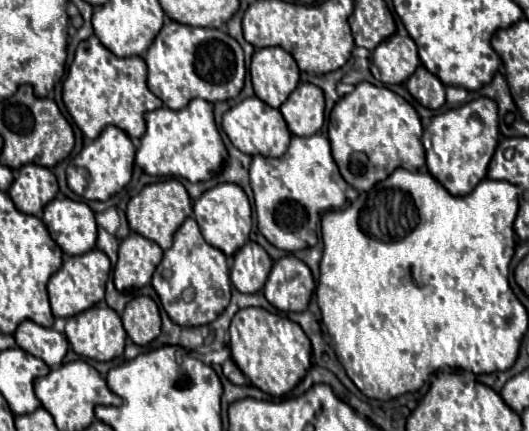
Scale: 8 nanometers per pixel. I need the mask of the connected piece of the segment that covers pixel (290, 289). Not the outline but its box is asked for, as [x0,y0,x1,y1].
[265,257,315,313]

